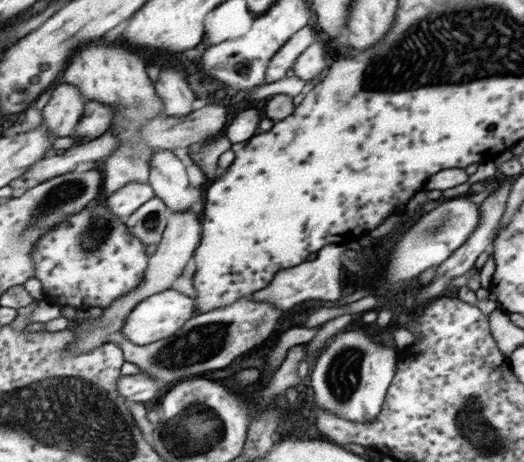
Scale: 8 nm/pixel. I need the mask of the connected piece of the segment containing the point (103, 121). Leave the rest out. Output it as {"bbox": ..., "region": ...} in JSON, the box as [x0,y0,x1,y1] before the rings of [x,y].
{"bbox":[77,100,114,142],"region":[[[89,100],[78,124],[77,137],[79,139],[87,139],[89,142],[97,137],[101,137],[103,133],[111,130],[114,121],[114,110],[107,105]]]}

